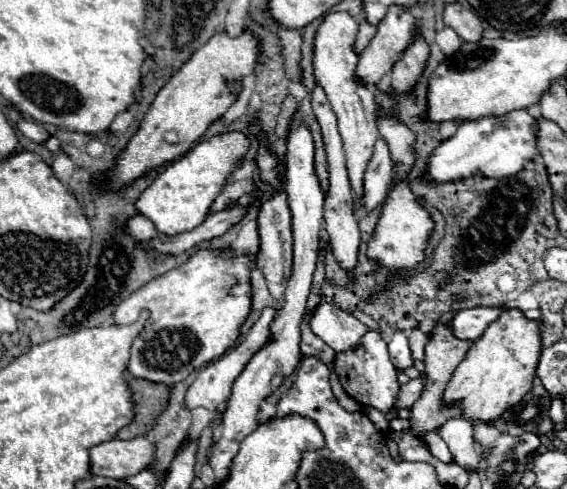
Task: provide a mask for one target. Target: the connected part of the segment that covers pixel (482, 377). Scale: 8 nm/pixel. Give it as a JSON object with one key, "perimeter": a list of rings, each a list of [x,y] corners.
{"perimeter":[[[505,307],[485,333],[471,345],[465,361],[455,369],[445,389],[445,401],[461,403],[463,417],[473,421],[493,421],[509,407],[517,405],[535,379],[541,355],[539,321],[527,319],[517,307]]]}

